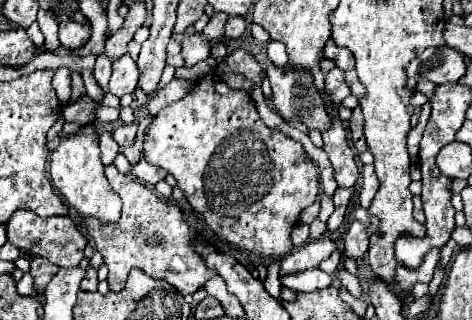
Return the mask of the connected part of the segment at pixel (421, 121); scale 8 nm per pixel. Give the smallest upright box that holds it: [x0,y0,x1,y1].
[408,102,430,160]

